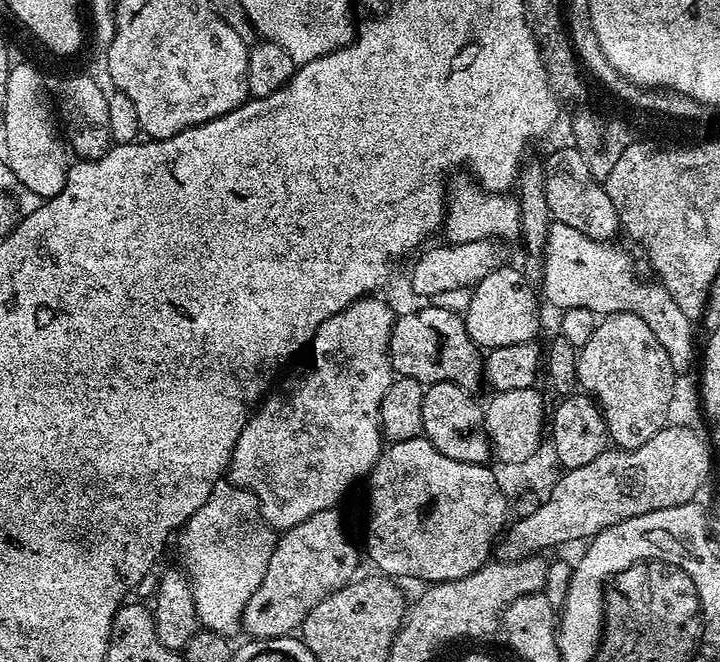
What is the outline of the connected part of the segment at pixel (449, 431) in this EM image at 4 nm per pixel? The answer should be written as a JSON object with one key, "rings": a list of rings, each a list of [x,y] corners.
{"rings":[[[438,382],[429,384],[424,389],[422,398],[422,433],[423,439],[429,440],[435,448],[446,458],[454,458],[458,462],[470,462],[471,464],[488,464],[493,459],[492,446],[488,442],[488,433],[484,431],[484,409],[478,403],[471,391],[450,382]]]}

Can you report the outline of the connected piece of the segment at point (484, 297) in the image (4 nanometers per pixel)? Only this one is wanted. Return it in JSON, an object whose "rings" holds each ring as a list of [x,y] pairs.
{"rings":[[[498,267],[478,281],[471,289],[468,306],[462,313],[470,338],[481,350],[536,340],[540,331],[539,312],[542,304],[537,289],[529,283],[519,267],[508,267]]]}

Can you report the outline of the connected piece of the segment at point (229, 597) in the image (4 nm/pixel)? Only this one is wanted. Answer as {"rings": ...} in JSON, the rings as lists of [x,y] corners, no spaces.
{"rings":[[[231,482],[218,483],[211,498],[198,506],[196,513],[179,529],[178,540],[179,536],[180,560],[184,563],[183,571],[192,587],[199,623],[209,632],[232,634],[235,628],[241,627],[246,602],[250,602],[258,590],[262,574],[266,574],[266,562],[270,562],[270,554],[278,539],[277,533],[262,518],[260,499],[249,488],[240,488]]]}

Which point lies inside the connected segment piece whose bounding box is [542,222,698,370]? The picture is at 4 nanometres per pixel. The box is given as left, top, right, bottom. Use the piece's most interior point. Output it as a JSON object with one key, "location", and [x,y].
{"location":[579,272]}

